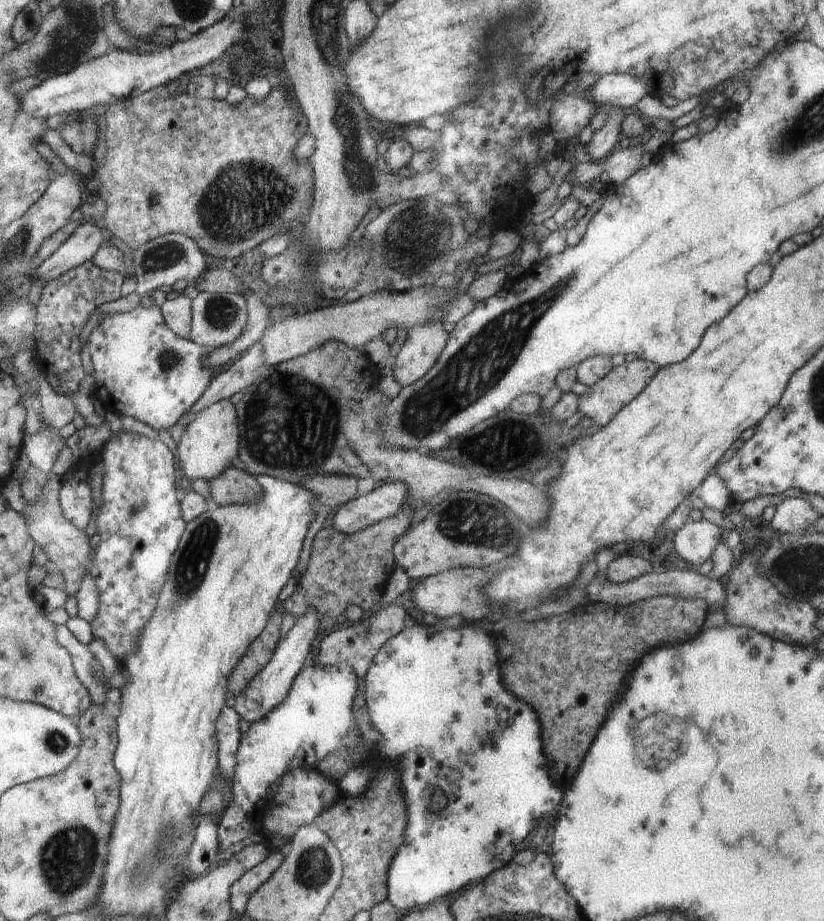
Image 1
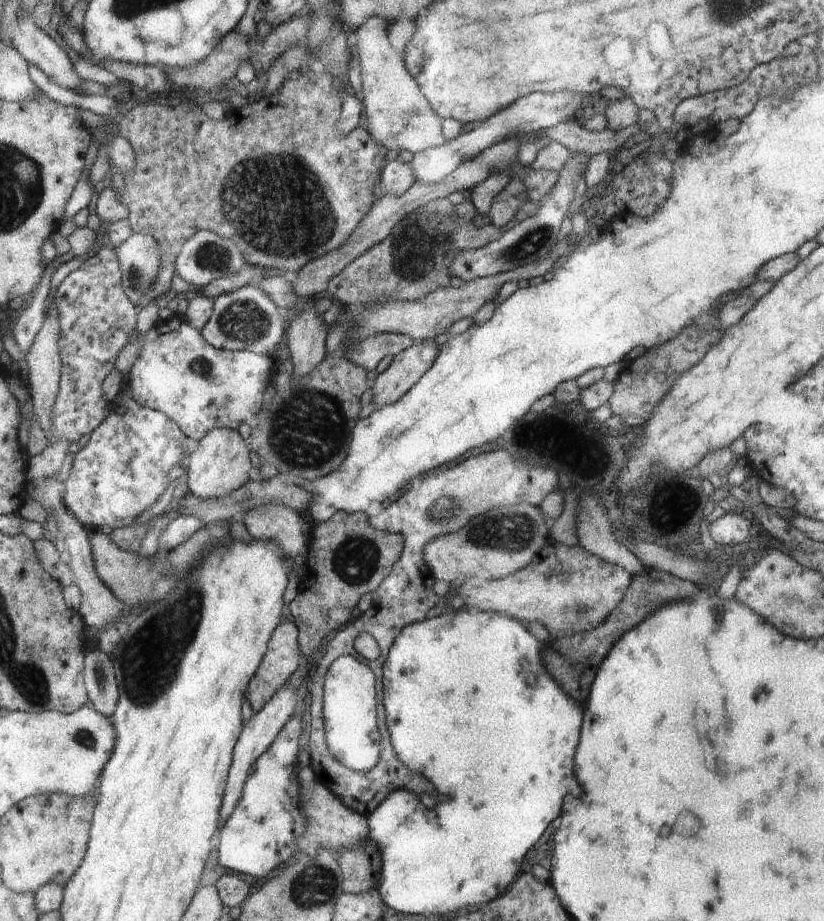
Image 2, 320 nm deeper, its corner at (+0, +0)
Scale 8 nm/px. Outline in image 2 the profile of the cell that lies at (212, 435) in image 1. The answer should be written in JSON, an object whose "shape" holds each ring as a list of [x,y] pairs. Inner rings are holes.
{"shape":[[[222,427],[210,431],[204,439],[198,441],[198,448],[188,454],[187,460],[188,493],[202,499],[226,497],[250,480],[248,470],[252,470],[252,464],[248,458],[248,448],[234,429]]]}

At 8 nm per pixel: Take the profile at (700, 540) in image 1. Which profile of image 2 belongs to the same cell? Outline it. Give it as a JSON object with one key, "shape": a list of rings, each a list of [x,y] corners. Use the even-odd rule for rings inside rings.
{"shape":[[[735,510],[725,513],[709,525],[710,536],[722,546],[735,545],[741,542],[747,544],[744,538],[750,530],[748,518],[749,514],[742,511]]]}

